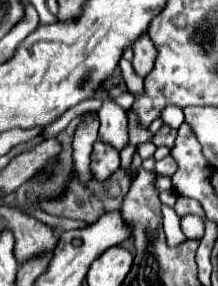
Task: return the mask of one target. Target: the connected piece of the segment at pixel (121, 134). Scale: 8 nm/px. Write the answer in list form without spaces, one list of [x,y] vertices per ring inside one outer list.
[[[104,82],[96,88],[96,98],[102,102],[98,110],[100,118],[100,140],[122,150],[128,144],[128,118],[126,110],[120,108],[104,90]]]

